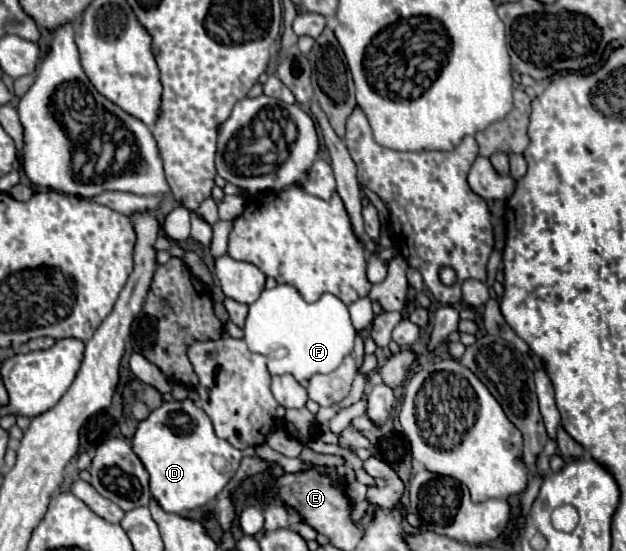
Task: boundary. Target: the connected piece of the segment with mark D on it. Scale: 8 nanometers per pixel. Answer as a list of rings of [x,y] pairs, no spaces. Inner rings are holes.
[[[190,398],[162,402],[158,410],[138,422],[132,448],[150,474],[150,492],[166,512],[184,514],[212,502],[236,474],[242,452],[216,438],[210,418]],[[222,458],[222,464],[214,464]]]

